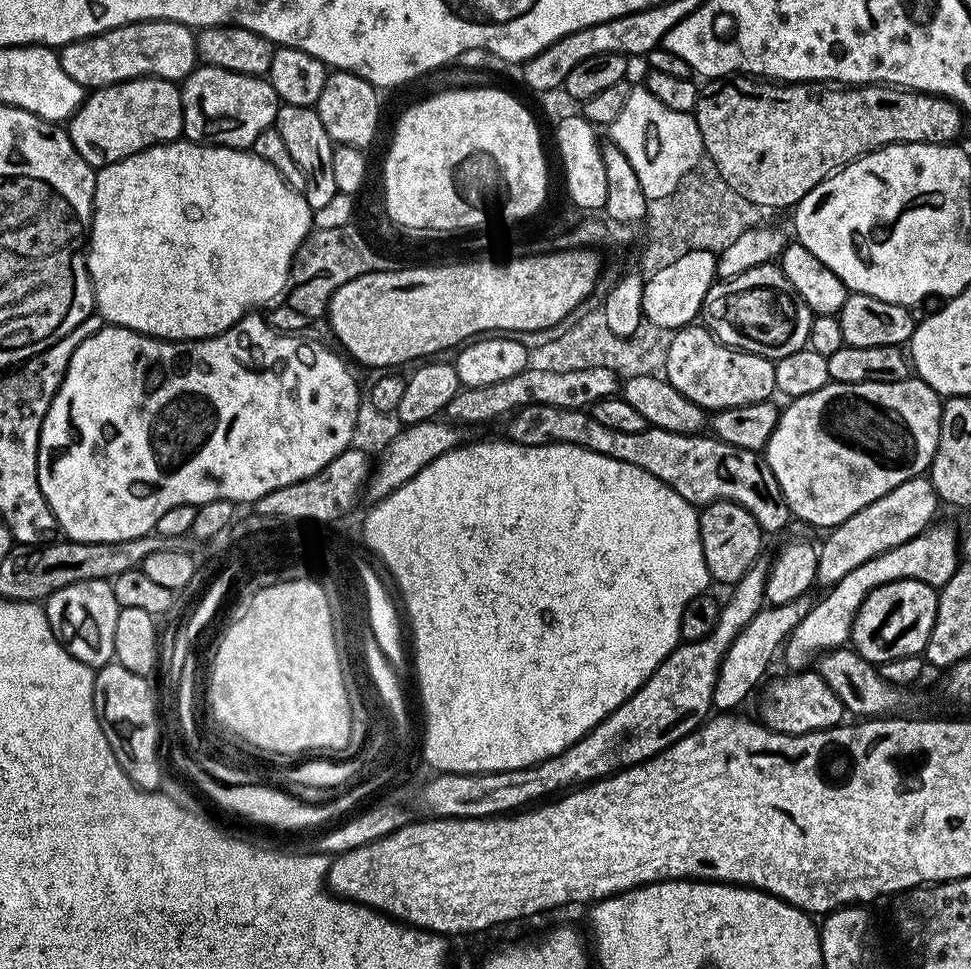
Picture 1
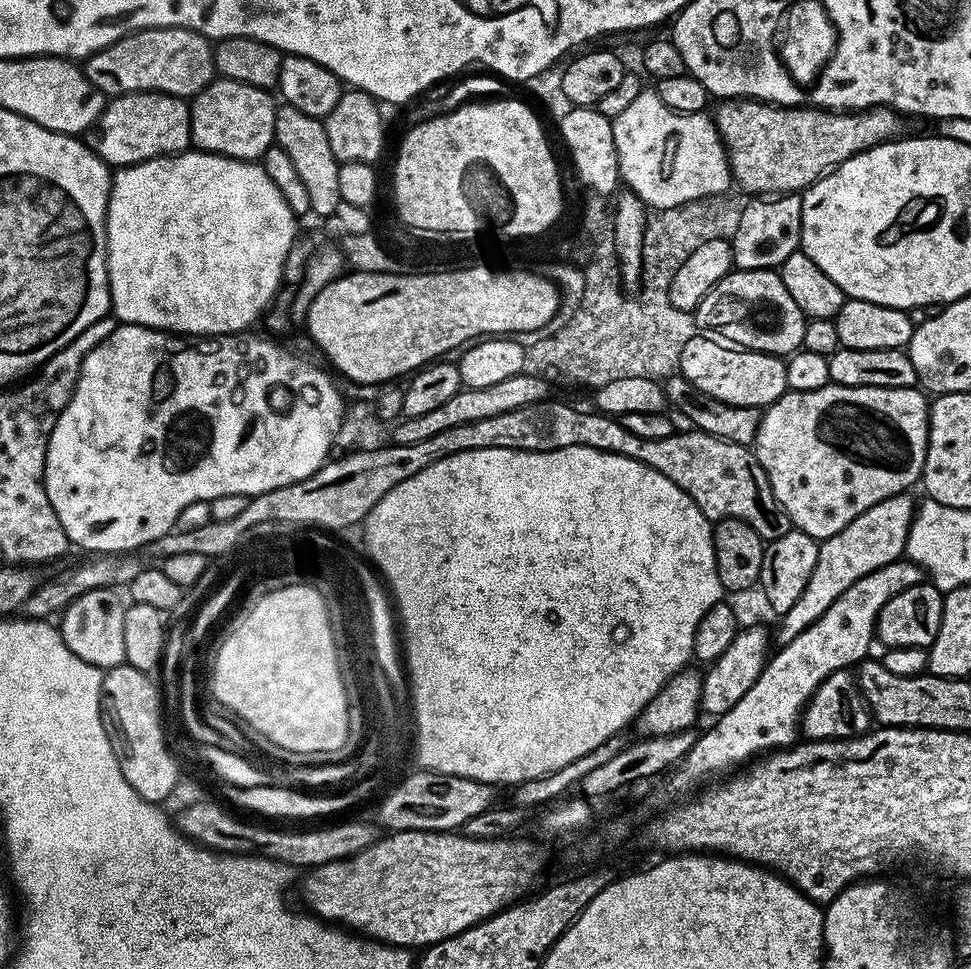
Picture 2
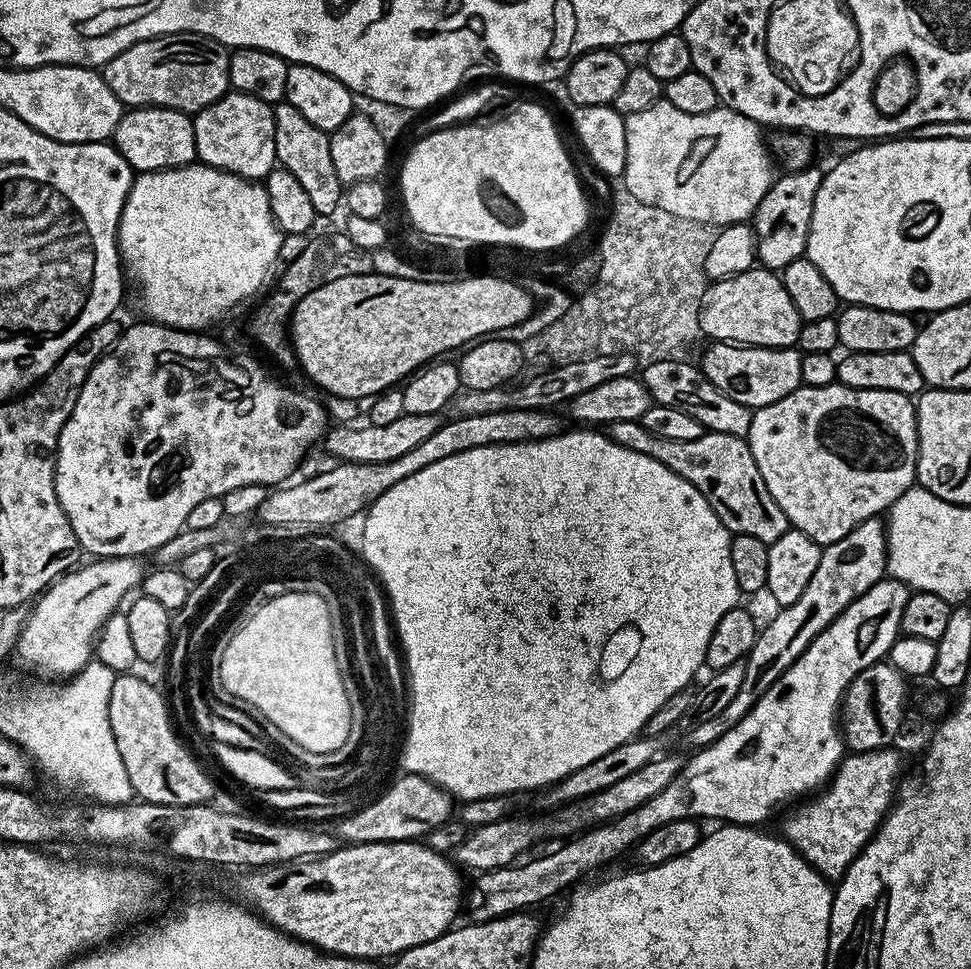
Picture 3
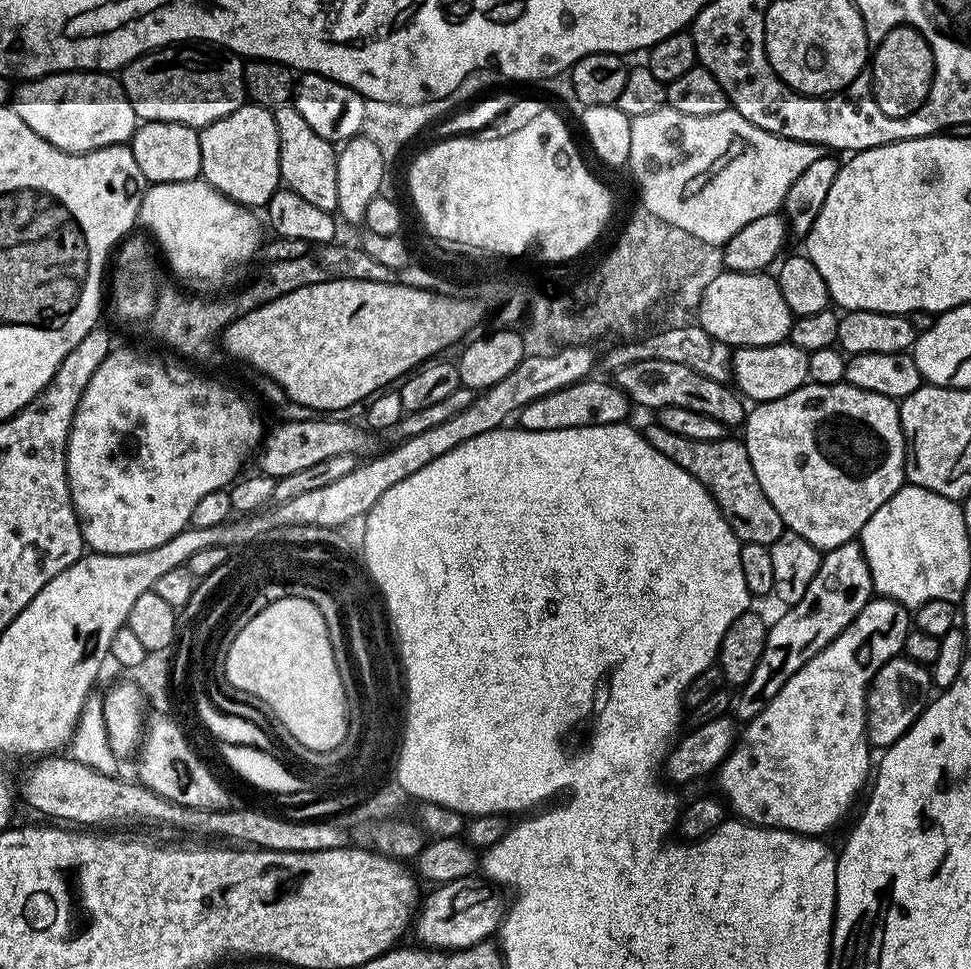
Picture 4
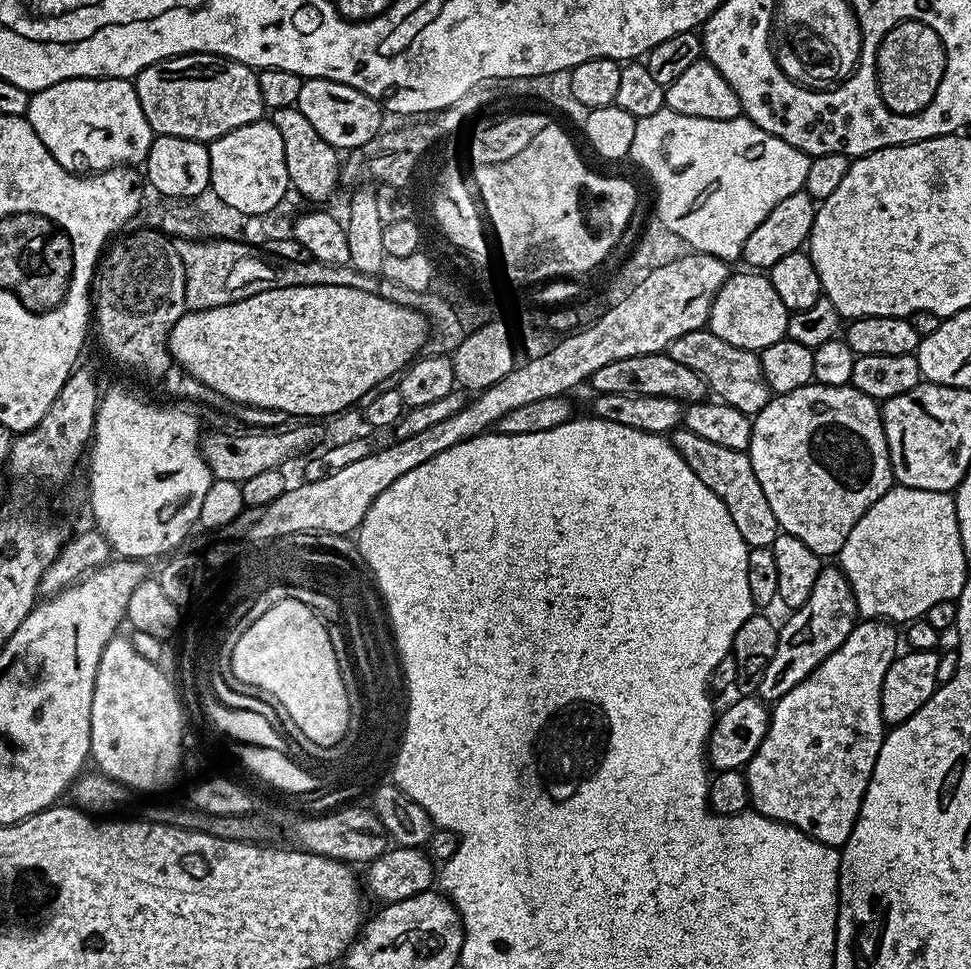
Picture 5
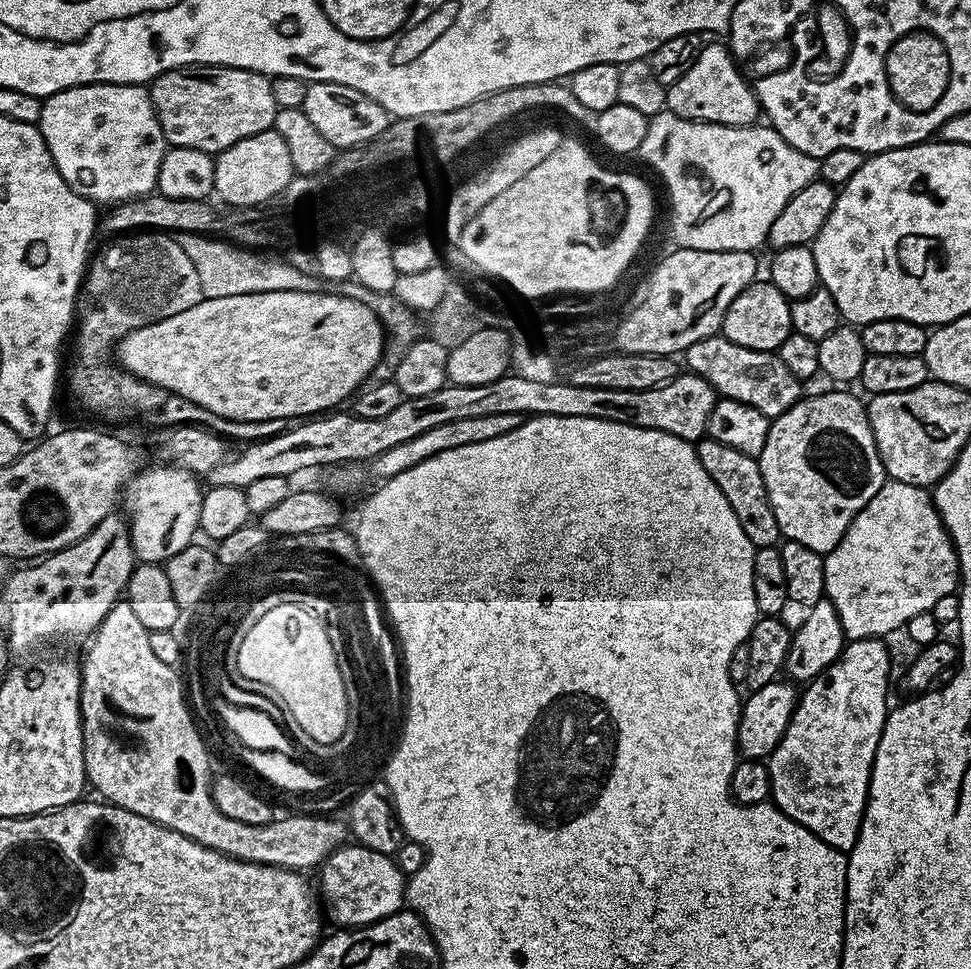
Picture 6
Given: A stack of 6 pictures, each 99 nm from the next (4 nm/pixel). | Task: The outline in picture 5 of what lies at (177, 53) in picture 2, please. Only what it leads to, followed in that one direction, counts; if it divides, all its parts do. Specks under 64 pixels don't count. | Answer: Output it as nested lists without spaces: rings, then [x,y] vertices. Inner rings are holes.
[[[213,52],[167,56],[146,66],[134,77],[142,114],[156,136],[211,142],[238,126],[261,119],[266,109],[258,90],[257,69]]]

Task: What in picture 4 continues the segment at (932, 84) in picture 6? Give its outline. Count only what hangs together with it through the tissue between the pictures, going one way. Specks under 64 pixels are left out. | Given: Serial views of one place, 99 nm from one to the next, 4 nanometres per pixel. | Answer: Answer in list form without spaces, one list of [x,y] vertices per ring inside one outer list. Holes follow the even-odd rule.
[[[900,25],[880,40],[870,58],[872,97],[886,117],[908,117],[924,104],[933,78],[933,50],[916,28]]]

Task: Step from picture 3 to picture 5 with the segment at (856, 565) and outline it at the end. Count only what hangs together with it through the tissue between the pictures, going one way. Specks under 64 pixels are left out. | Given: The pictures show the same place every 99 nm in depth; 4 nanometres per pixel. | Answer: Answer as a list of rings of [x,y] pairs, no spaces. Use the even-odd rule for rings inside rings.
[[[821,567],[818,582],[814,582],[814,590],[810,590],[810,598],[806,598],[804,605],[789,616],[792,617],[784,625],[779,625],[778,650],[774,658],[770,658],[770,666],[766,666],[766,674],[758,689],[759,699],[765,702],[780,700],[794,690],[798,682],[805,680],[827,656],[842,646],[852,625],[857,623],[856,599],[839,567]]]

